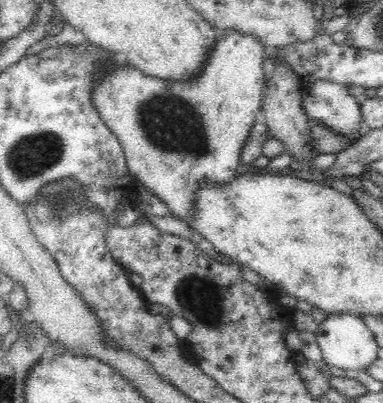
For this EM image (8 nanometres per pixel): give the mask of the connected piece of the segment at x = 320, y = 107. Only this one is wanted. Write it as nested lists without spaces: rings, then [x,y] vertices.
[[[309,79],[302,83],[302,86],[302,105],[310,120],[324,124],[324,126],[332,128],[334,132],[349,137],[349,139],[357,140],[363,135],[366,129],[363,126],[358,99],[350,95],[348,87],[332,81],[316,80],[311,82]]]

